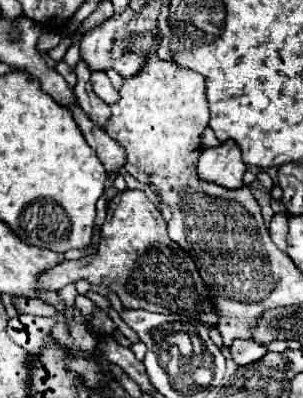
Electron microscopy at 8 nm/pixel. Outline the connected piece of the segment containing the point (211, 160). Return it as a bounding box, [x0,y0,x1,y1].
[198,140,246,188]

